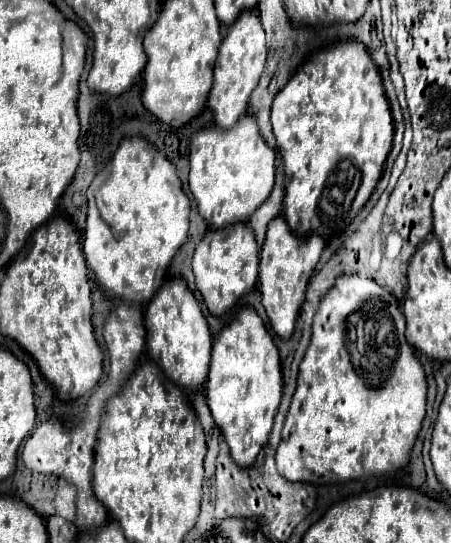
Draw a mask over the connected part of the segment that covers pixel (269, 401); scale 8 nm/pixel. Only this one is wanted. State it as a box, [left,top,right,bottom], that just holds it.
[206,307,282,467]

